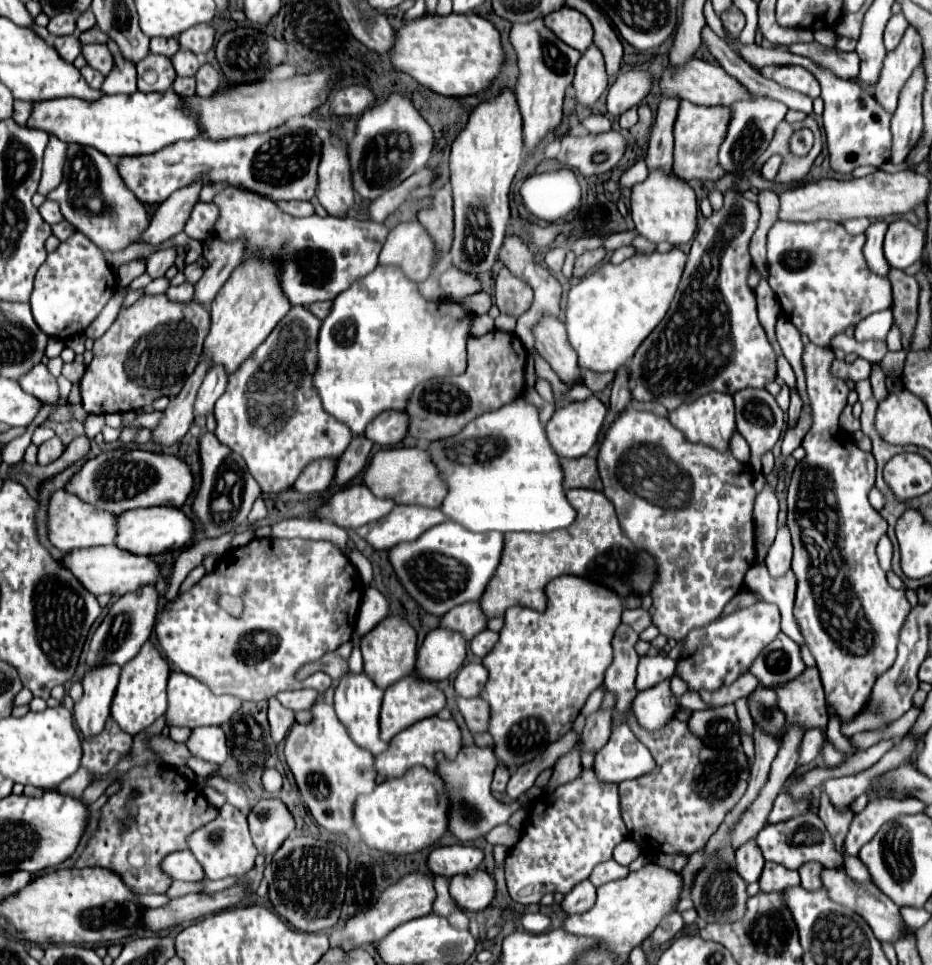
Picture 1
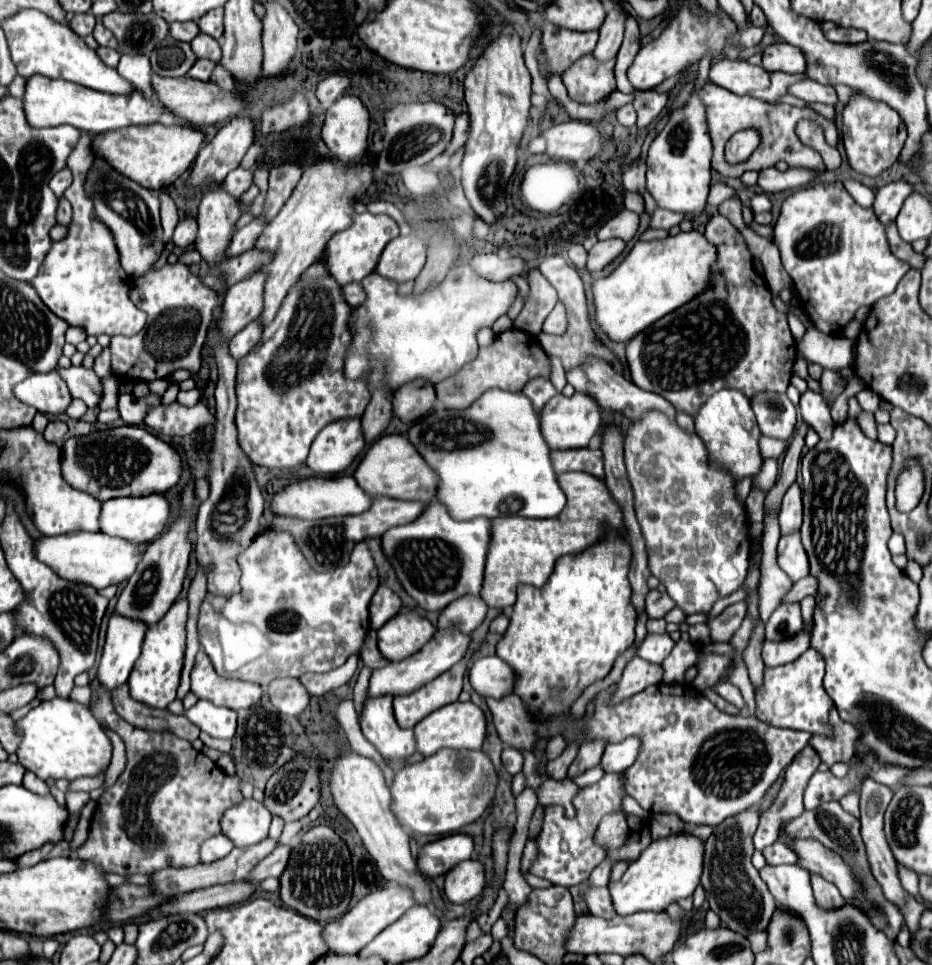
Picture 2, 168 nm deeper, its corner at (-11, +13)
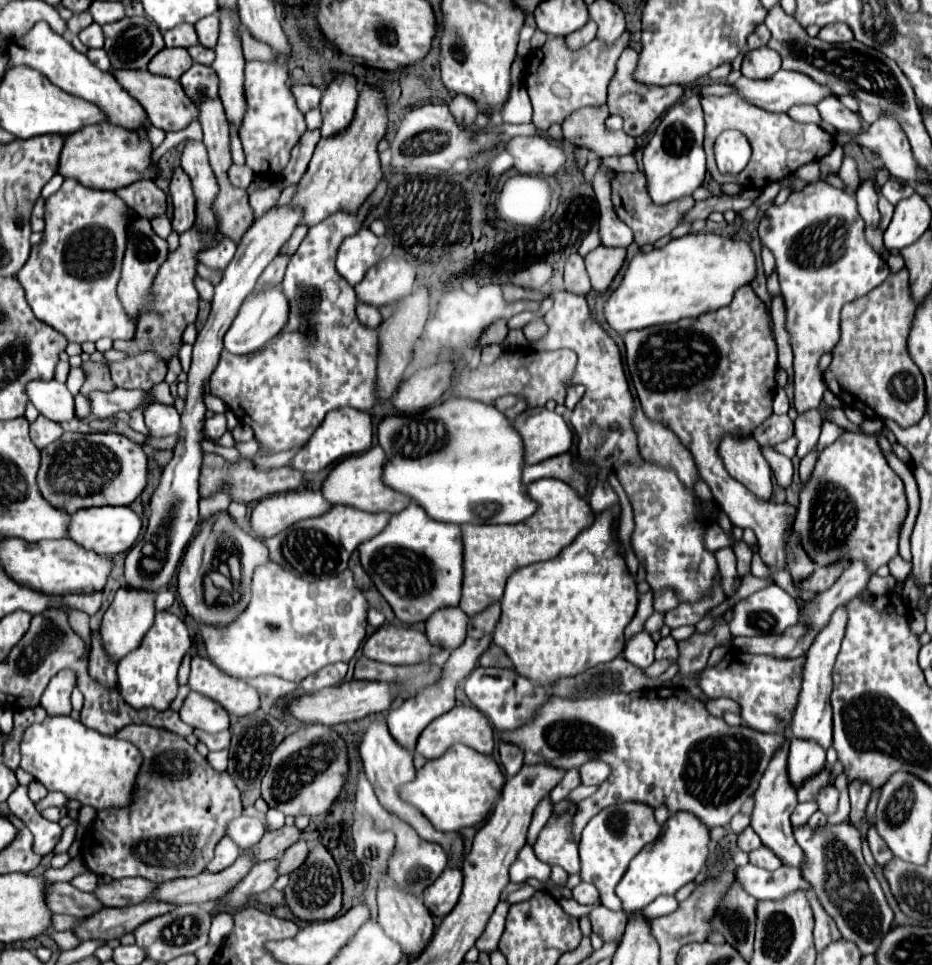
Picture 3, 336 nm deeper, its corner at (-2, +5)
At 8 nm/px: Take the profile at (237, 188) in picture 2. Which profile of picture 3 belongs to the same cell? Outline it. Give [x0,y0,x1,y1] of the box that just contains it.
[228,164,254,190]

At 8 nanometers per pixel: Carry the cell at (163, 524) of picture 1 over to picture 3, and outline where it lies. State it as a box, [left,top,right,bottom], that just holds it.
[68,506,142,556]

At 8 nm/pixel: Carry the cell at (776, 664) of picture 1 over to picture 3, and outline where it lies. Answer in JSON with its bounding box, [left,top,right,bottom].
[730,586,800,636]

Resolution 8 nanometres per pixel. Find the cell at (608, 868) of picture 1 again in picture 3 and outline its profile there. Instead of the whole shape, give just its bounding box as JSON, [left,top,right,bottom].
[572,882,598,904]

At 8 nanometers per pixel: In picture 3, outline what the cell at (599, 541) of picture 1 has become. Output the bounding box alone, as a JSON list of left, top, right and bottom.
[460,480,594,616]

